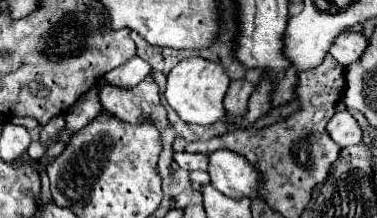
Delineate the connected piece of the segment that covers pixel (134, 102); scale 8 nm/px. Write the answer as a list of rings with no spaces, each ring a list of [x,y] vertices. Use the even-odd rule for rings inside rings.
[[[148,76],[148,80],[140,82],[132,90],[120,90],[116,86],[104,84],[98,96],[106,110],[110,110],[112,114],[120,116],[130,124],[152,122],[160,132],[170,126],[166,110],[158,96],[158,84],[152,76]]]

